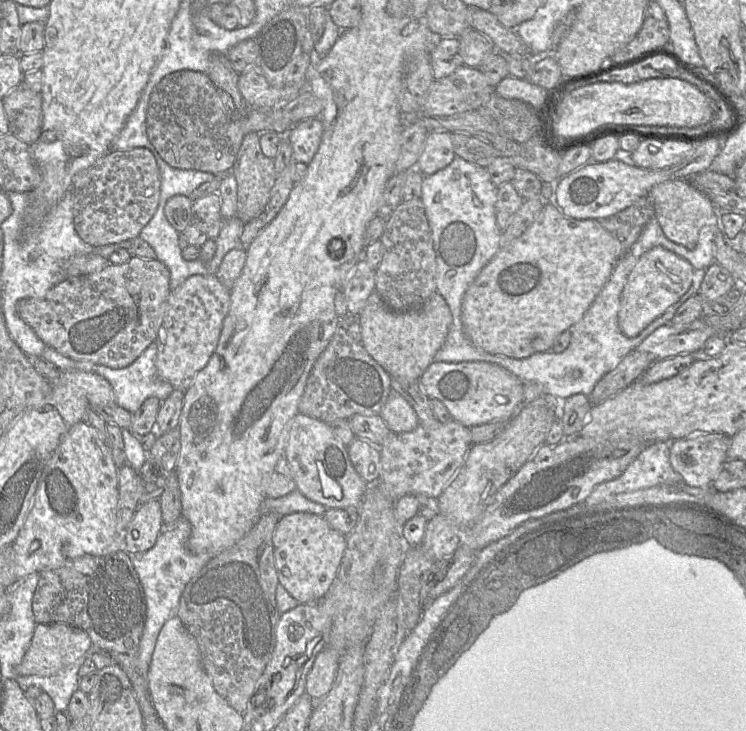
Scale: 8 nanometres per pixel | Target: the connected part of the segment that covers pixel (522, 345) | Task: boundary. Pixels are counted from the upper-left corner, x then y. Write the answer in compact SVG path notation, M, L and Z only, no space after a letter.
M551 203L545 204L533 224L518 238L511 242L502 242L502 246L494 258L480 271L478 276L468 287L462 301L462 324L467 338L484 351L507 357L523 359L535 353L546 352L552 349L558 336L578 323L590 308L602 288L608 281L618 262L618 242L607 231L601 220L578 220L565 216L560 209Z

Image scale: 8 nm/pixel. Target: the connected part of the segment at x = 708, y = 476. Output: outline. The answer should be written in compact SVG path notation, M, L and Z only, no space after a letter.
M709 433L670 442L670 462L684 482L693 487L711 487L723 463L727 460L730 438L721 433Z

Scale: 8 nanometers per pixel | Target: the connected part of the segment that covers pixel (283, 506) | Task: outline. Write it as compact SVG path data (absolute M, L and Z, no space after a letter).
M297 490L279 497L279 498L265 498L261 506L261 516L269 512L275 512L280 517L296 512L307 512L322 516L327 509L314 501L306 498Z

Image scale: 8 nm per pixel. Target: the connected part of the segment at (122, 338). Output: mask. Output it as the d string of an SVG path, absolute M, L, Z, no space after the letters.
M132 256L126 263L108 263L98 272L67 278L52 287L43 298L21 299L16 304L16 311L46 346L61 355L120 369L129 366L149 344L155 342L171 290L170 272L164 263L158 259Z

